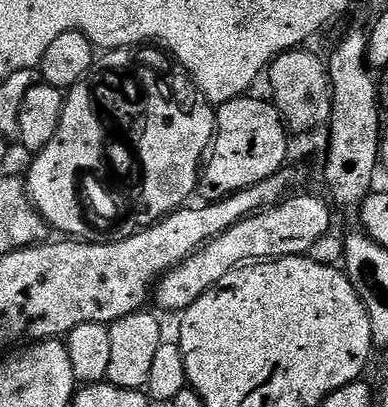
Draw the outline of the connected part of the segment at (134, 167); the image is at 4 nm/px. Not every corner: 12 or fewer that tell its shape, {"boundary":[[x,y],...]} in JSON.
{"boundary":[[163,51],[93,63],[35,153],[49,229],[112,244],[191,201],[213,105]]}

